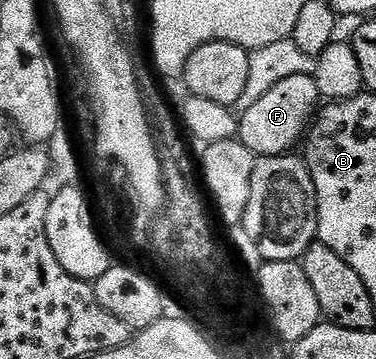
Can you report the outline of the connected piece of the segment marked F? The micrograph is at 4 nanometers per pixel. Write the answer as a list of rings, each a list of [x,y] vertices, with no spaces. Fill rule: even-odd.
[[[300,74],[279,81],[275,88],[259,101],[248,104],[238,120],[238,138],[251,149],[254,156],[283,155],[300,142],[313,121],[321,103],[318,93],[318,83],[314,76]]]

